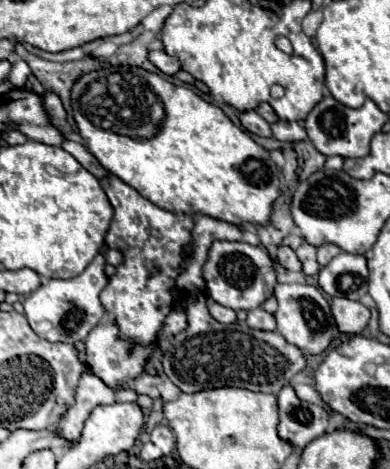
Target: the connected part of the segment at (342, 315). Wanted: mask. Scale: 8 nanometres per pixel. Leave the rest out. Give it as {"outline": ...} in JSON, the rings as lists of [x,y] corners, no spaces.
{"outline":[[[332,299],[332,317],[334,317],[340,333],[358,335],[368,327],[370,309],[358,301]]]}

